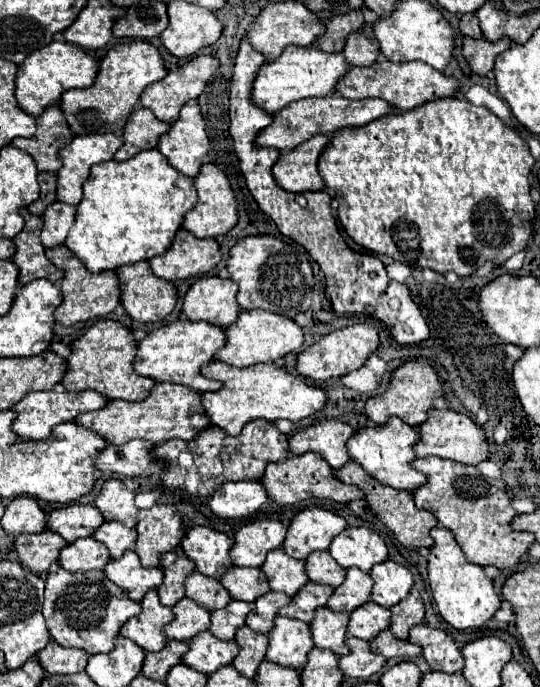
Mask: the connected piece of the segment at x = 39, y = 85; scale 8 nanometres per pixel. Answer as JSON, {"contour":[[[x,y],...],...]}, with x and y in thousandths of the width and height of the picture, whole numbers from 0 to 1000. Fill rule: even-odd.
{"contour":[[[100,58],[96,64],[59,76],[44,93],[37,93],[30,108],[30,143],[44,163],[56,169],[74,169],[81,157],[89,157],[96,148],[107,148],[115,134],[133,128],[163,128],[170,125],[181,105],[181,90],[159,79],[159,73],[144,70],[141,64]]]}

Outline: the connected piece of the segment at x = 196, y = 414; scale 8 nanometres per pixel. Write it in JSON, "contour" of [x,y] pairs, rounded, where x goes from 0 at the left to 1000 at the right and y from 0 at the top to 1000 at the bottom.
{"contour":[[[293,556],[281,574],[263,585],[233,585],[233,582],[204,582],[196,594],[178,600],[156,600],[141,608],[141,617],[181,629],[204,646],[233,646],[237,640],[259,638],[278,643],[311,643],[322,638],[356,640],[381,620],[393,620],[374,591],[374,571],[363,571],[344,562]]]}

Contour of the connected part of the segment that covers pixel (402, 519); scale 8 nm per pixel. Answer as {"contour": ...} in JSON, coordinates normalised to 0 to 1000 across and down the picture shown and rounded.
{"contour":[[[659,672],[641,675],[637,681],[619,684],[619,690],[622,690],[622,696],[633,699],[637,705],[656,705],[656,707],[663,707],[663,710],[678,719],[681,739],[730,774],[733,786],[737,786],[744,795],[752,795],[752,798],[781,798],[781,795],[800,798],[796,771],[811,766],[811,757],[807,757],[807,751],[800,751],[793,742],[770,739],[763,716],[733,713],[733,710],[722,710],[722,707],[704,705],[700,699],[693,699],[689,693],[681,693],[681,687],[674,687],[674,681],[667,681],[667,675],[659,675]]]}

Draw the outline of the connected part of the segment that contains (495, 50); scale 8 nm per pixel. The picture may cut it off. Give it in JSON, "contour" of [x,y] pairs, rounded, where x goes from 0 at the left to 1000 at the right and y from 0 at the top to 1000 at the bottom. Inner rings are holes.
{"contour":[[[859,55],[856,79],[881,108],[900,111],[915,99],[919,82],[930,79],[933,73],[941,73],[944,64],[948,64],[948,58],[941,58],[941,55],[930,55],[922,61],[907,61],[900,55],[885,55],[885,58],[881,55]]]}

